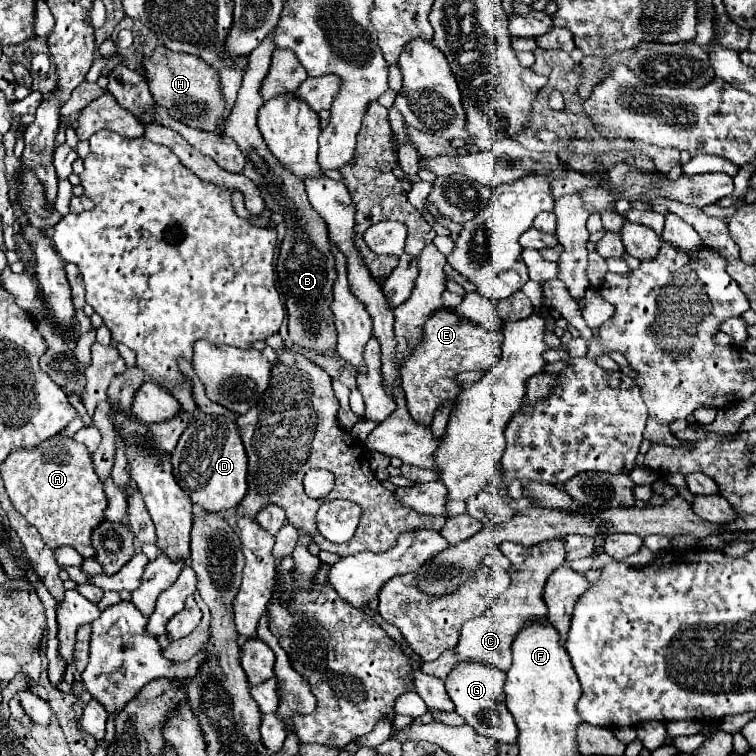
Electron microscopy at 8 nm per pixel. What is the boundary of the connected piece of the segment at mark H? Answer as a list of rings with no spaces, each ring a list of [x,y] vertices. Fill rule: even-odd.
[[[157,46],[149,58],[143,60],[143,74],[149,80],[149,90],[157,104],[165,106],[171,118],[207,132],[219,132],[217,116],[225,112],[225,100],[221,96],[221,80],[217,70],[205,60],[191,54],[177,54],[165,46]]]

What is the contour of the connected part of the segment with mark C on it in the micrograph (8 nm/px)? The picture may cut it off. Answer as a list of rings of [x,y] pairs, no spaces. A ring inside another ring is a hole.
[[[549,540],[529,548],[529,558],[523,564],[513,566],[513,570],[509,572],[511,574],[509,590],[501,594],[481,616],[467,620],[463,624],[459,644],[455,648],[457,664],[477,660],[493,664],[495,668],[507,672],[511,666],[511,646],[521,628],[525,628],[529,622],[543,620],[547,616],[547,608],[543,602],[543,586],[547,578],[563,564],[563,560],[565,560],[563,540]]]

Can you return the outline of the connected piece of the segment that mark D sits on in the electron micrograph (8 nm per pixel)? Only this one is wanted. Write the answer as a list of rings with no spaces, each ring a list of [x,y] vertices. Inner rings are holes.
[[[197,414],[181,434],[173,450],[173,476],[189,494],[193,504],[207,512],[221,512],[239,506],[247,492],[247,456],[235,420],[213,414]]]

